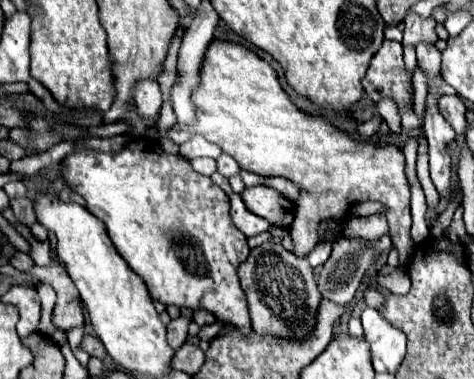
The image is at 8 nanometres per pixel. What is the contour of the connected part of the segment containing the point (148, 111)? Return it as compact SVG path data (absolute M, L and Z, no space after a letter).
M139 79L133 87L133 101L143 117L153 117L161 109L161 89L155 79Z

